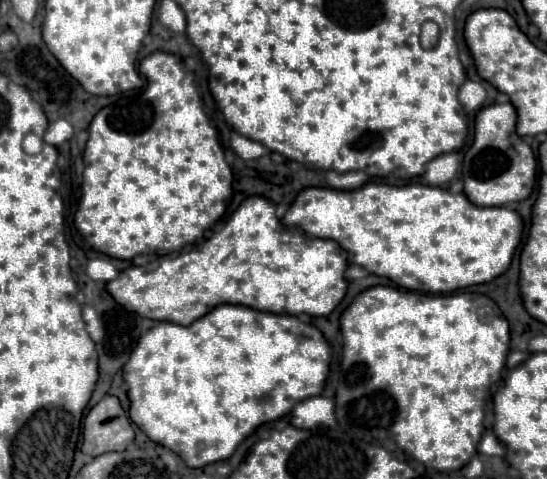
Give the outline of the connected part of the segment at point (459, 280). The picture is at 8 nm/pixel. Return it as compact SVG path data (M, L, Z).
M365 184L357 190L333 188L305 188L297 194L293 204L281 218L283 226L307 228L307 234L331 238L349 252L349 262L365 268L371 274L389 278L401 288L445 294L457 288L485 284L503 274L521 240L521 216L509 208L483 208L471 204L463 194L451 194L443 188L425 184L387 186Z

